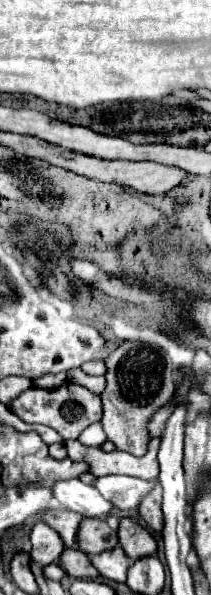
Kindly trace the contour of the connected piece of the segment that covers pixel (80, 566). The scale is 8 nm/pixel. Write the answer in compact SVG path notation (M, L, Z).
M81 548L65 550L65 554L61 556L61 564L67 570L67 574L73 578L94 579L100 575L99 570L91 564L89 556Z

